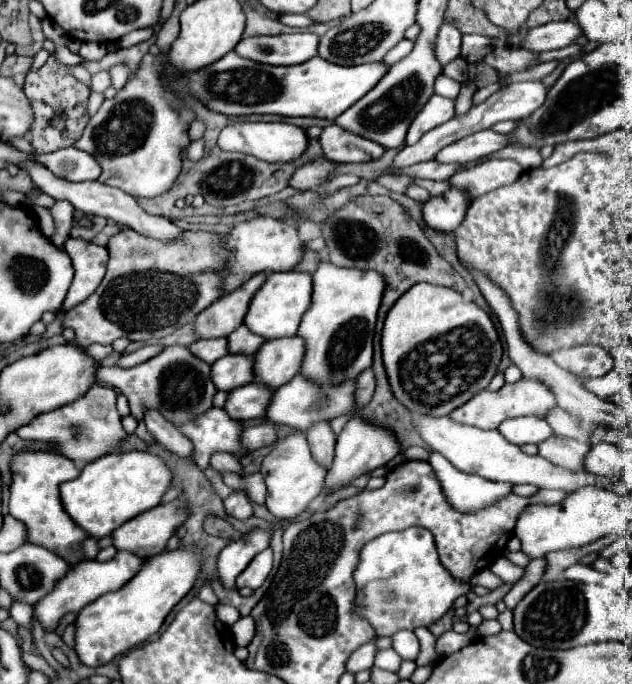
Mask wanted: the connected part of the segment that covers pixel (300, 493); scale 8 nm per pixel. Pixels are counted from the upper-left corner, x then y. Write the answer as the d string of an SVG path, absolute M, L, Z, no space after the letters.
M279 424L277 444L265 456L265 460L261 464L261 474L267 484L267 502L265 504L267 504L269 512L277 518L295 518L323 490L323 480L325 480L327 468L323 464L319 464L317 460L313 460L305 432Z

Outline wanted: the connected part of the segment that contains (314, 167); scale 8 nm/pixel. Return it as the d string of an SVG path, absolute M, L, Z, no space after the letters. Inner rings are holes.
M319 158L313 160L309 164L303 164L289 180L289 186L299 188L299 190L311 190L315 186L319 186L323 180L327 180L327 176L335 170L335 162L327 160L327 158Z

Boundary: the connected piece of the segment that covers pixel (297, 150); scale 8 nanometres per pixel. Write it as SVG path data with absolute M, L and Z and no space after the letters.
M237 122L237 124L229 124L221 132L217 144L223 150L251 154L265 162L293 162L307 150L309 138L303 128L287 122Z

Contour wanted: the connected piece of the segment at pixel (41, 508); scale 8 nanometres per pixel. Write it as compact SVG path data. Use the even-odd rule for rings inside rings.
M23 450L11 458L11 484L9 484L9 514L27 526L29 542L49 548L69 564L81 562L79 544L87 534L73 524L69 514L63 510L59 500L59 484L79 476L77 466L55 452L33 452Z

